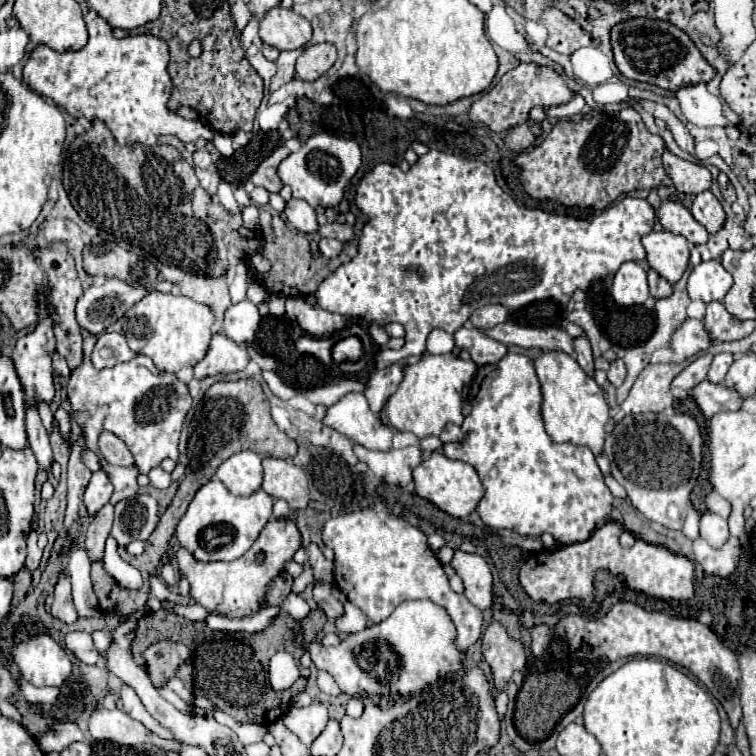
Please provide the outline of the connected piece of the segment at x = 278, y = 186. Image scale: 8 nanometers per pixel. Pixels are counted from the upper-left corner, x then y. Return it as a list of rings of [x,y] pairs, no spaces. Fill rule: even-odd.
[[[280,146],[278,150],[274,150],[274,152],[256,168],[256,172],[252,174],[254,186],[262,186],[262,188],[266,188],[268,192],[280,192],[280,190],[282,190],[282,180],[278,178],[276,168],[278,168],[278,164],[280,164],[288,154],[290,154],[290,150],[284,148],[284,146]]]

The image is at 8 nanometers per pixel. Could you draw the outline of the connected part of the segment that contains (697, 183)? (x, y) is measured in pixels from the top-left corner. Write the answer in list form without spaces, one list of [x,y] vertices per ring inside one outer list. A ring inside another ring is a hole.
[[[664,152],[662,156],[666,174],[672,178],[674,186],[682,194],[700,194],[710,188],[712,176],[704,164],[694,164],[674,156],[672,152]]]

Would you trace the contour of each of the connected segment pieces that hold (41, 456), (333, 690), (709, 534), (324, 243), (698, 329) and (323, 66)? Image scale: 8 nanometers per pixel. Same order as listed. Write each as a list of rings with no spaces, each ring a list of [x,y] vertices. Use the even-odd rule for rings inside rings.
[[[34,406],[26,408],[26,432],[28,432],[28,442],[32,452],[36,454],[38,466],[48,470],[52,464],[52,448],[50,448],[50,440],[46,434],[46,428],[40,422],[40,414]]]
[[[318,672],[318,688],[320,688],[324,694],[330,694],[330,696],[342,694],[342,690],[338,688],[338,684],[334,682],[334,678],[332,678],[328,672]]]
[[[704,512],[700,518],[700,536],[714,548],[720,548],[728,538],[728,522],[714,512]]]
[[[322,238],[320,240],[320,252],[326,258],[336,258],[342,252],[342,248],[344,248],[344,244],[340,240],[334,240],[334,238]]]
[[[688,318],[678,328],[678,332],[674,332],[674,336],[672,336],[672,342],[670,342],[670,346],[674,350],[672,362],[682,362],[682,360],[694,356],[696,352],[708,350],[712,344],[714,344],[712,336],[704,328],[704,324],[700,320]]]
[[[324,42],[306,46],[302,56],[298,58],[296,74],[306,82],[314,82],[322,74],[326,74],[334,66],[334,62],[336,62],[336,48],[332,44]]]

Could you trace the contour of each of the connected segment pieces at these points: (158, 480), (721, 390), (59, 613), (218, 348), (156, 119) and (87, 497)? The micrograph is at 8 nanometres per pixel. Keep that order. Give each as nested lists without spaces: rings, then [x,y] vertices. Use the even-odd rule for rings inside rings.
[[[156,466],[156,468],[152,468],[150,472],[148,472],[148,478],[150,478],[150,484],[154,486],[154,488],[168,488],[170,486],[170,474],[168,472],[164,472],[160,466]]]
[[[710,380],[696,384],[692,388],[692,396],[696,404],[700,404],[700,410],[706,418],[712,418],[718,412],[738,410],[742,406],[742,398],[736,392],[730,392],[722,384],[712,384]]]
[[[62,576],[56,584],[54,604],[50,608],[50,614],[66,624],[74,624],[78,620],[78,614],[74,612],[74,604],[72,604],[72,596],[70,596],[70,578],[68,576]]]
[[[214,334],[212,344],[208,354],[204,356],[202,362],[194,366],[194,376],[198,380],[204,380],[206,376],[216,376],[216,374],[232,374],[238,370],[244,370],[248,364],[248,352],[234,344],[230,338]]]
[[[100,16],[88,22],[88,44],[78,52],[58,54],[56,50],[38,44],[26,66],[24,82],[38,94],[54,100],[74,118],[102,120],[114,134],[118,144],[144,144],[150,134],[172,134],[182,142],[194,142],[198,138],[212,140],[214,130],[202,120],[184,120],[168,108],[172,94],[172,78],[168,74],[170,50],[162,38],[152,34],[138,34],[126,38],[114,38],[112,28]]]
[[[98,470],[92,474],[90,478],[90,484],[86,488],[86,494],[84,494],[84,504],[88,508],[88,514],[94,516],[112,496],[112,484],[106,476],[104,470]]]

